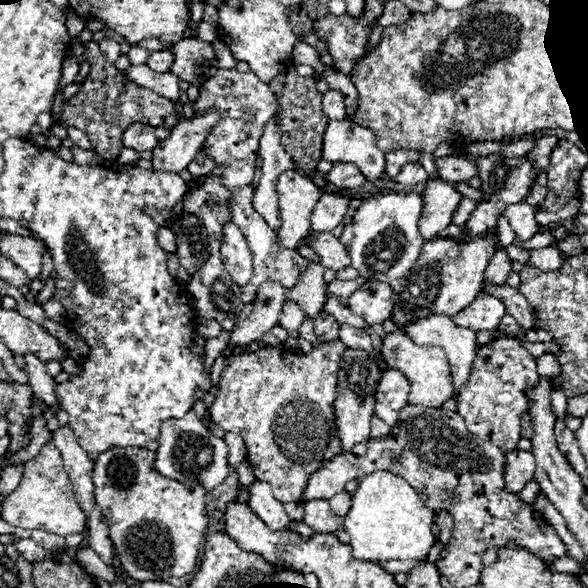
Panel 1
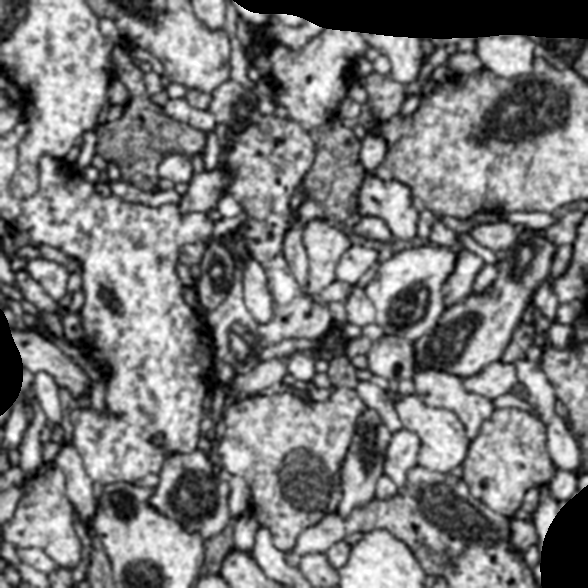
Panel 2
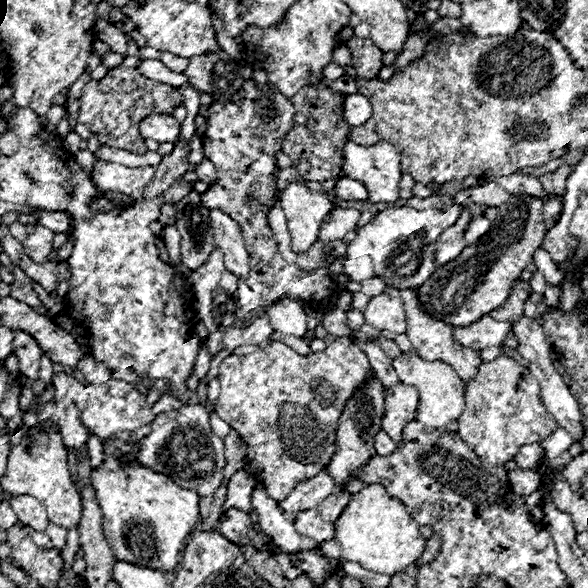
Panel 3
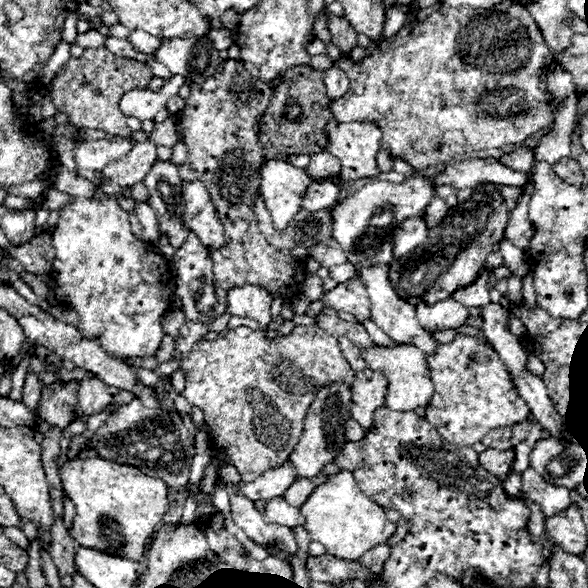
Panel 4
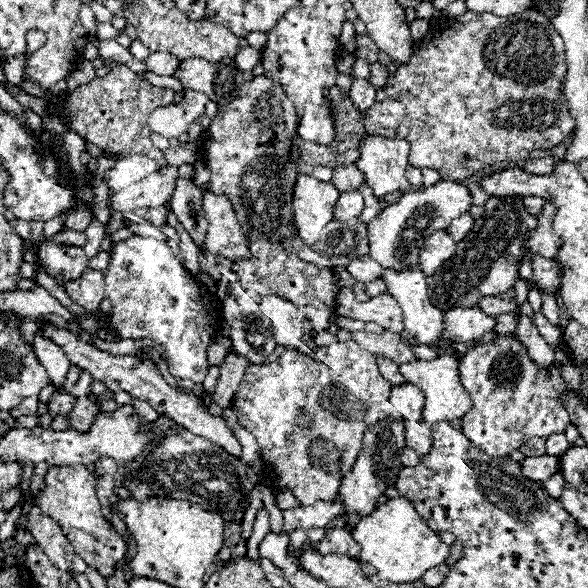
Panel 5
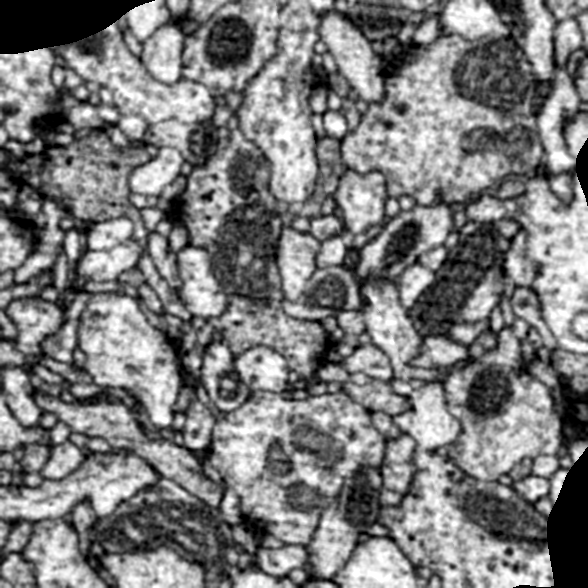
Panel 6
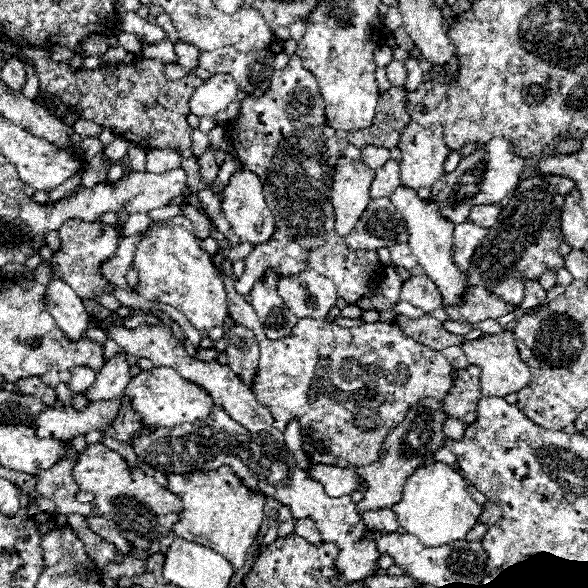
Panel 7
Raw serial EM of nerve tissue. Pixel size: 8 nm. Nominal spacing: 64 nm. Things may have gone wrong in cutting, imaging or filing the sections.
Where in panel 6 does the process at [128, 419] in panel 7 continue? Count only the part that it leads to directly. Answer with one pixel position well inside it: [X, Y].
[84, 517]

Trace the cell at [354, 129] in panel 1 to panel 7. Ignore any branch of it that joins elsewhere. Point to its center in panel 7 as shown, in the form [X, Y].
[424, 154]

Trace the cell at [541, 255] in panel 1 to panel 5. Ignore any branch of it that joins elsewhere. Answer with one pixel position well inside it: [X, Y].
[551, 310]

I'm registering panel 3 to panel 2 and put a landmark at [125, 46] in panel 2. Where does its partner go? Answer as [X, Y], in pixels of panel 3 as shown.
[105, 8]

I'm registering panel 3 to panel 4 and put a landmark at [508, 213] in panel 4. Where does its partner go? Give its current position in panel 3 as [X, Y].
[545, 231]

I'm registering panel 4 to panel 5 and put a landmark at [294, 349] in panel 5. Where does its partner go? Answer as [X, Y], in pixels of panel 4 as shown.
[246, 321]

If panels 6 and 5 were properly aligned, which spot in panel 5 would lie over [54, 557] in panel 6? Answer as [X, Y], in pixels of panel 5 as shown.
[75, 504]

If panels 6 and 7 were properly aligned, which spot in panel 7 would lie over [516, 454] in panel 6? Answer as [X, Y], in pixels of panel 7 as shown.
[584, 404]

